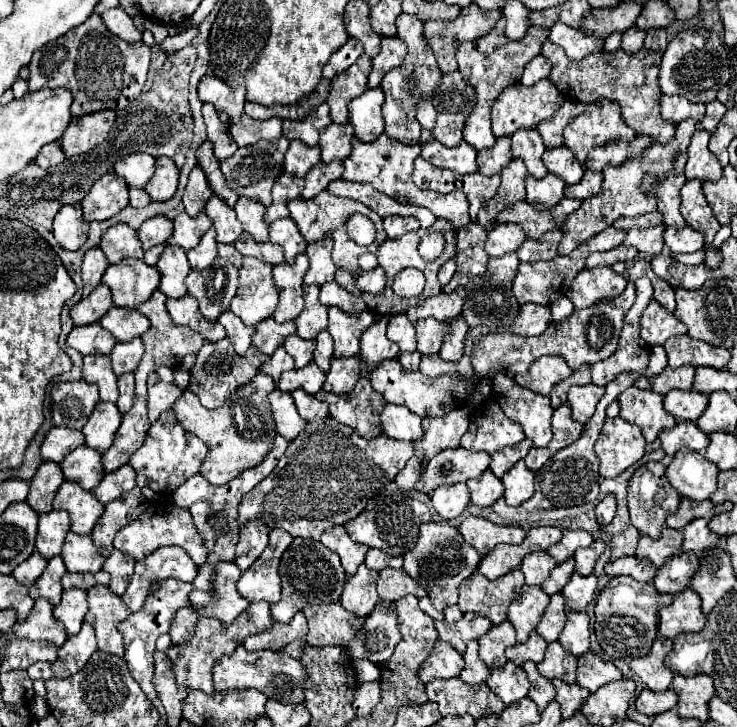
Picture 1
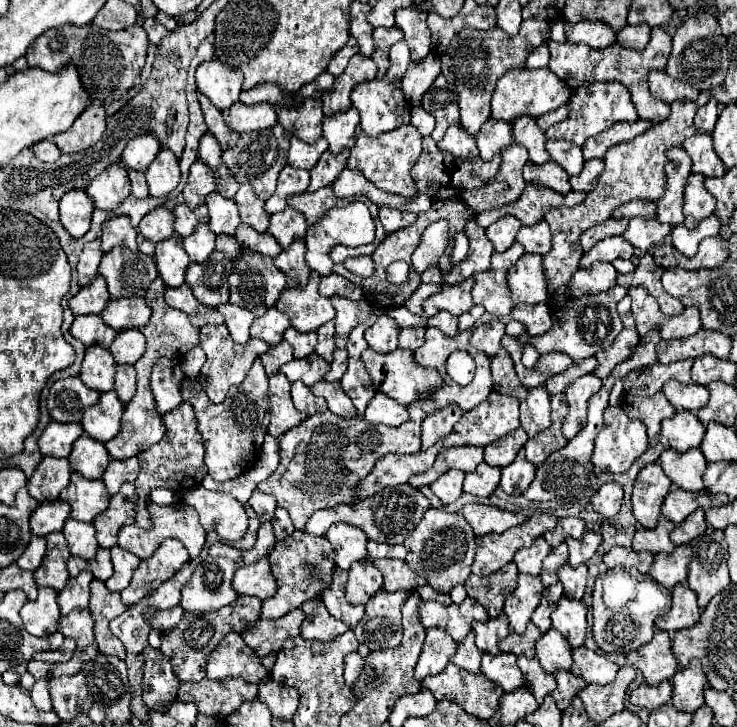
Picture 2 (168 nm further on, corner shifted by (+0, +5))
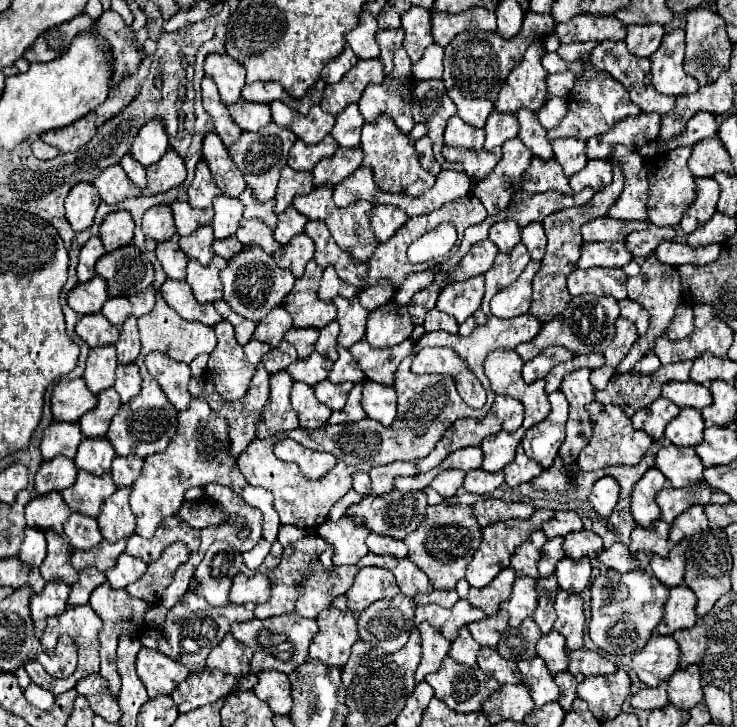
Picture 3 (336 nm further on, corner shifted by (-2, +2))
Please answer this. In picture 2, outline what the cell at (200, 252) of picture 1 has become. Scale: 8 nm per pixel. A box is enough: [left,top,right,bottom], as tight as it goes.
[182,224,214,262]

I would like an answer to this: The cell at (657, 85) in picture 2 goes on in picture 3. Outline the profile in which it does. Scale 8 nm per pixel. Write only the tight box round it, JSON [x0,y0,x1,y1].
[652,29,698,95]

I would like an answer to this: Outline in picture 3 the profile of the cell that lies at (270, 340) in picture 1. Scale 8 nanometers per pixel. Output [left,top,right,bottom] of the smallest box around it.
[254,307,292,347]

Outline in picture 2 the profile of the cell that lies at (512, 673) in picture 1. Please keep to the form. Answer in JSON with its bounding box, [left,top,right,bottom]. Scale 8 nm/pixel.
[482,652,524,692]

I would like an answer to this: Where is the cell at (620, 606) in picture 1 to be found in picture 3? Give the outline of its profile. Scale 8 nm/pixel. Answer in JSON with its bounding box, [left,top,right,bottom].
[588,569,668,655]

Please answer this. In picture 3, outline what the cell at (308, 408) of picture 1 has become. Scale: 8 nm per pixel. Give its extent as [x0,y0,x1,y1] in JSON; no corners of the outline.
[292,383,332,429]

